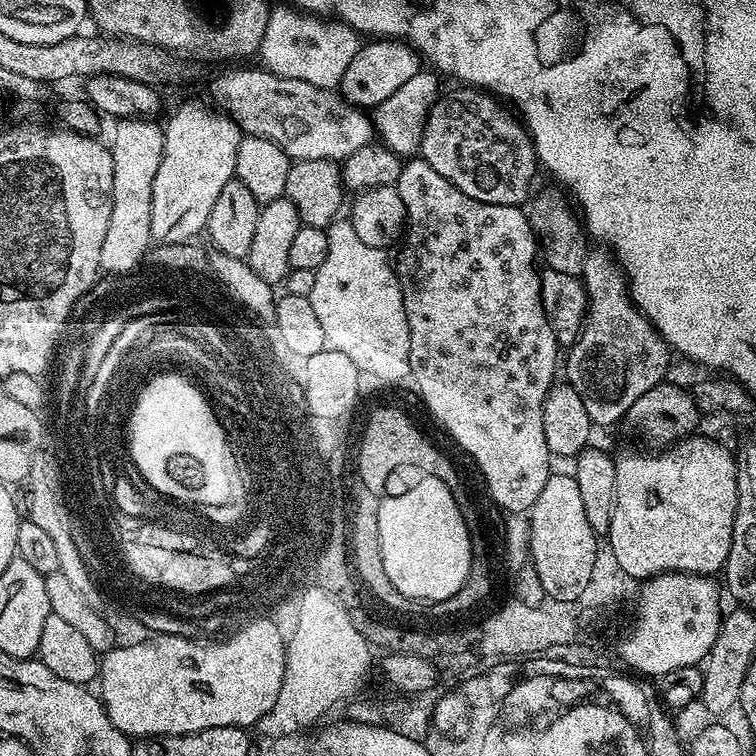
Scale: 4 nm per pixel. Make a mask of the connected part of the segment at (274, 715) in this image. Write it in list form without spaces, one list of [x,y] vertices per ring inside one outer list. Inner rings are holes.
[[[307,588],[306,593],[299,606],[303,616],[298,617],[300,624],[291,641],[286,686],[279,692],[274,706],[254,725],[255,733],[257,731],[265,740],[309,729],[324,711],[339,700],[349,699],[357,690],[360,678],[369,676],[374,664],[344,612],[330,602],[320,588]]]

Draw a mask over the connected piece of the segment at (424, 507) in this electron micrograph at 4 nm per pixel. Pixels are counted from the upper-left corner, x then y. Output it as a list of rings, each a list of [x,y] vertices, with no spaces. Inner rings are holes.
[[[429,474],[423,479],[420,488],[412,488],[412,492],[408,492],[408,496],[400,496],[396,500],[388,500],[388,504],[379,507],[380,509],[380,541],[382,542],[382,566],[388,567],[388,577],[390,582],[396,583],[396,589],[404,592],[412,592],[413,598],[438,598],[445,600],[454,594],[458,594],[458,590],[466,582],[470,566],[474,563],[472,558],[472,535],[468,533],[468,527],[463,522],[462,514],[458,510],[458,505],[454,502],[450,490],[446,486],[446,482],[442,482],[439,475]]]

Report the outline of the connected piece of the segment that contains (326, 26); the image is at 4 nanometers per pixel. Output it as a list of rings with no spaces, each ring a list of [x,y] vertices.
[[[272,8],[258,53],[259,63],[282,78],[298,78],[319,88],[335,89],[362,43],[361,33],[335,18],[313,16],[299,8]]]

